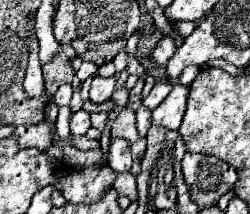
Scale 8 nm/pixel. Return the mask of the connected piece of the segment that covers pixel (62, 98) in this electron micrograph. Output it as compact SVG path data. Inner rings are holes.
M62 84L54 96L54 104L56 106L68 106L72 98L72 86L70 84Z

